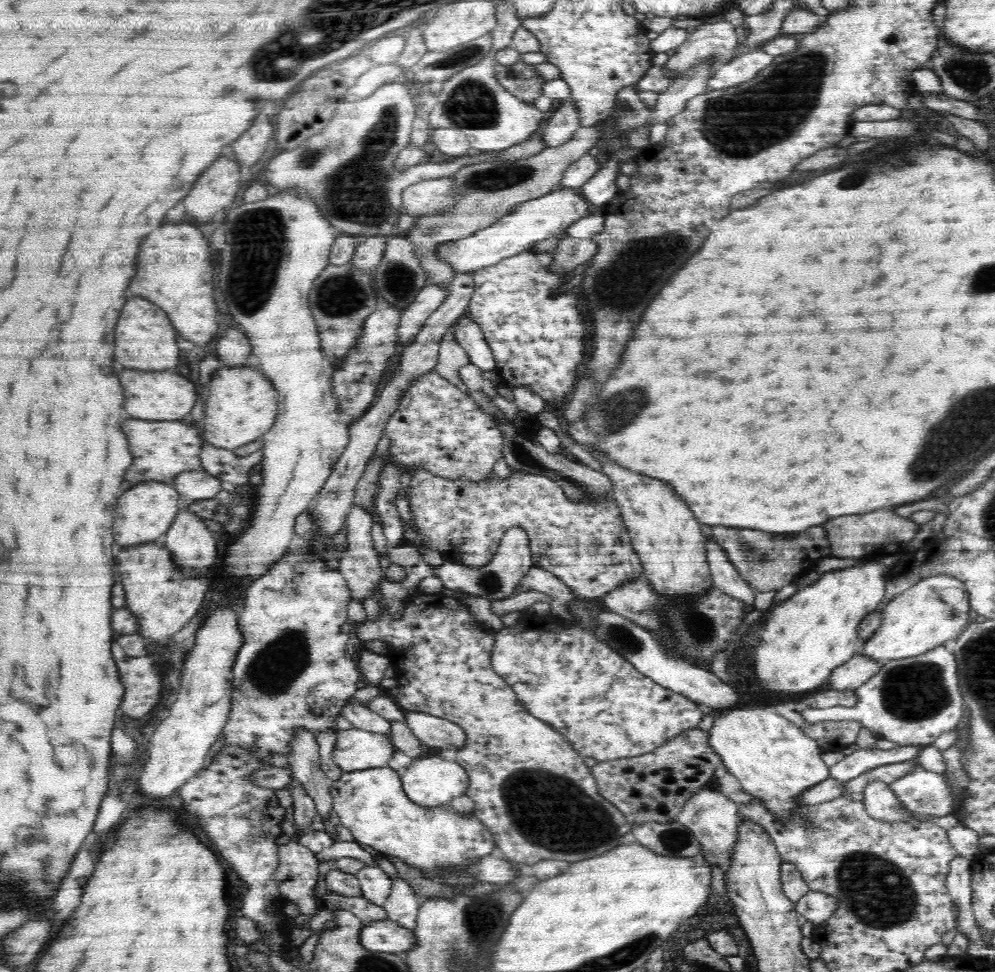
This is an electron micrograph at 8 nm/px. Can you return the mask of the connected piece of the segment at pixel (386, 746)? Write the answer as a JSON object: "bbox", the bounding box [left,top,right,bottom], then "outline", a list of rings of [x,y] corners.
{"bbox":[333,728,395,772],"outline":[[[356,728],[338,730],[333,762],[342,772],[386,767],[395,753],[392,742],[384,734],[374,734]]]}

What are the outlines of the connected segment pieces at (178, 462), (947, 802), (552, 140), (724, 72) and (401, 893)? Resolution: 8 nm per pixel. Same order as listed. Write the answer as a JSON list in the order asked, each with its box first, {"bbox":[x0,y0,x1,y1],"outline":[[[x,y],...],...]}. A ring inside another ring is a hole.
[{"bbox":[122,420,202,485],"outline":[[[126,420],[122,424],[122,432],[128,438],[132,464],[125,472],[124,478],[132,485],[144,481],[172,483],[173,478],[180,473],[191,470],[202,470],[200,450],[202,440],[198,436],[198,428],[182,424],[182,422],[154,422],[154,420]]]},{"bbox":[889,764,957,818],"outline":[[[920,764],[912,772],[891,782],[889,789],[917,818],[953,814],[957,807],[946,778]]]},{"bbox":[544,99,582,148],"outline":[[[565,99],[544,126],[544,145],[557,148],[572,139],[576,130],[582,128],[577,108],[571,99]]]},{"bbox":[707,48,774,90],"outline":[[[761,48],[742,52],[730,62],[717,66],[714,74],[707,81],[710,90],[722,90],[752,80],[760,70],[772,64],[774,56]]]},{"bbox":[374,856,422,930],"outline":[[[381,856],[374,860],[378,867],[392,880],[390,894],[383,906],[387,912],[387,918],[404,928],[413,930],[422,898],[414,893],[410,884],[398,877],[396,867],[391,861]]]}]

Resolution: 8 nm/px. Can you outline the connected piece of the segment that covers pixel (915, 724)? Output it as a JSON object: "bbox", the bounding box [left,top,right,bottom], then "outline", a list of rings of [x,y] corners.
{"bbox":[802,645,965,747],"outline":[[[943,645],[928,652],[917,654],[913,657],[892,659],[883,662],[881,670],[872,676],[868,682],[855,688],[856,704],[854,706],[833,706],[830,708],[806,708],[802,716],[806,722],[818,724],[828,720],[858,721],[862,726],[870,729],[876,739],[894,742],[902,747],[914,745],[932,745],[935,740],[948,730],[955,730],[965,700],[959,688],[958,664],[952,652]]]}

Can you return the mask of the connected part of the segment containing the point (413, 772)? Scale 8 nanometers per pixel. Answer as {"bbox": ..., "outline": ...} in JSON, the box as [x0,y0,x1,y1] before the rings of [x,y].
{"bbox":[401,756,468,807],"outline":[[[439,756],[419,757],[413,759],[408,768],[405,768],[401,775],[401,783],[406,795],[410,800],[418,805],[433,807],[450,803],[453,798],[465,794],[468,788],[468,773],[460,763],[452,757],[445,758]]]}

